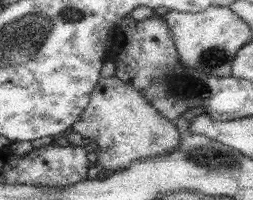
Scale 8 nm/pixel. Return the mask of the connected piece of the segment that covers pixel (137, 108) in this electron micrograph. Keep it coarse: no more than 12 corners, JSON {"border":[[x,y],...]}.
{"border":[[101,78],[70,131],[112,171],[182,135],[130,84]]}

